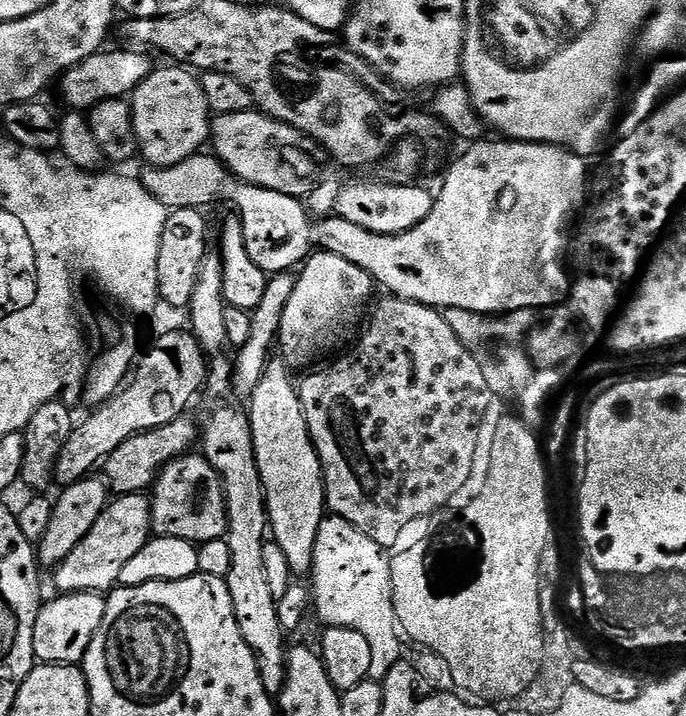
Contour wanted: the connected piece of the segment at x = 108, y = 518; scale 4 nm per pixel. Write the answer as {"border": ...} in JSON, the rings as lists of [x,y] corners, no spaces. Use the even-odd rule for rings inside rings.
{"border":[[[144,494],[117,495],[94,522],[90,534],[74,546],[74,550],[61,564],[55,565],[56,584],[61,593],[98,592],[107,593],[120,584],[122,568],[146,546],[152,530],[152,506]]]}

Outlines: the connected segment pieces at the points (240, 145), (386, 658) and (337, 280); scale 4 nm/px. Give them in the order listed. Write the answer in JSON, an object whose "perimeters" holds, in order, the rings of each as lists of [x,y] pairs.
{"perimeters":[[[[259,110],[222,113],[210,124],[211,147],[228,171],[255,187],[278,190],[278,194],[297,198],[307,197],[318,180],[316,160],[303,143],[301,133],[295,128]]],[[[335,514],[325,515],[322,526],[318,526],[318,542],[314,542],[314,562],[310,573],[310,592],[314,597],[314,612],[320,615],[321,625],[329,628],[349,628],[350,630],[358,630],[360,634],[366,634],[366,642],[370,642],[370,670],[369,677],[373,680],[383,681],[384,675],[387,674],[395,664],[401,663],[400,656],[400,640],[402,641],[402,629],[396,622],[396,607],[394,606],[394,598],[392,597],[392,562],[385,551],[378,546],[378,542],[374,542],[374,538],[366,538],[366,534],[362,534],[362,530],[358,530],[350,522],[346,522],[340,516]]],[[[313,252],[299,269],[294,294],[290,294],[286,314],[282,314],[278,346],[284,350],[283,359],[292,366],[308,364],[338,347],[340,335],[359,322],[360,311],[367,306],[368,299],[369,304],[373,299],[372,280],[369,273],[338,254]]]]}

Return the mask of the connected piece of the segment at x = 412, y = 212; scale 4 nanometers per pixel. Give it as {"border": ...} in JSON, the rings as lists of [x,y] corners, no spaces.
{"border":[[[352,184],[341,187],[340,198],[336,202],[336,212],[340,219],[354,222],[371,232],[382,236],[401,236],[418,226],[430,214],[433,193],[421,186],[411,184]]]}

